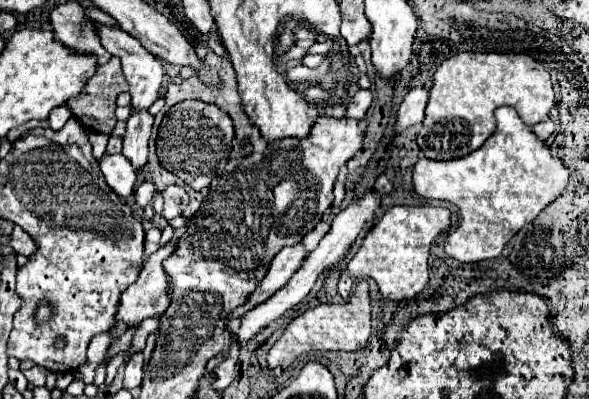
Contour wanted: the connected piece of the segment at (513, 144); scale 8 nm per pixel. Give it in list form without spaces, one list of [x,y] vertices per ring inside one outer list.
[[[500,106],[496,110],[498,126],[496,132],[474,152],[468,156],[456,158],[456,160],[430,160],[430,158],[420,158],[414,168],[412,168],[412,182],[414,188],[420,196],[428,200],[442,200],[450,202],[460,208],[460,226],[446,238],[444,248],[446,254],[452,256],[454,260],[464,260],[464,262],[478,262],[486,260],[488,254],[500,254],[504,244],[528,222],[532,222],[556,196],[562,194],[564,186],[568,184],[570,172],[562,166],[558,158],[550,154],[550,150],[544,148],[544,144],[536,138],[530,126],[526,126],[516,110],[512,106]]]

